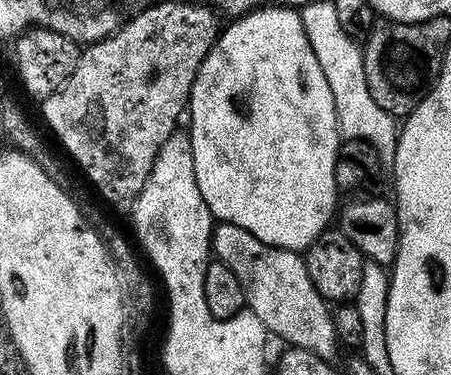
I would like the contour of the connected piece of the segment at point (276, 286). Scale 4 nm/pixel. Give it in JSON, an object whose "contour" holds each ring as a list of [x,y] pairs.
{"contour":[[[220,222],[212,232],[211,253],[215,261],[226,264],[226,268],[230,268],[234,276],[238,276],[238,284],[242,284],[247,309],[251,310],[254,316],[258,316],[258,320],[262,320],[264,329],[269,335],[277,334],[282,341],[288,342],[284,344],[289,347],[297,346],[306,352],[314,352],[319,358],[335,359],[338,339],[332,319],[332,310],[326,299],[314,288],[310,280],[310,272],[306,272],[306,264],[297,251],[271,246],[258,240],[258,236],[246,232],[246,228],[238,228],[229,222]]]}

